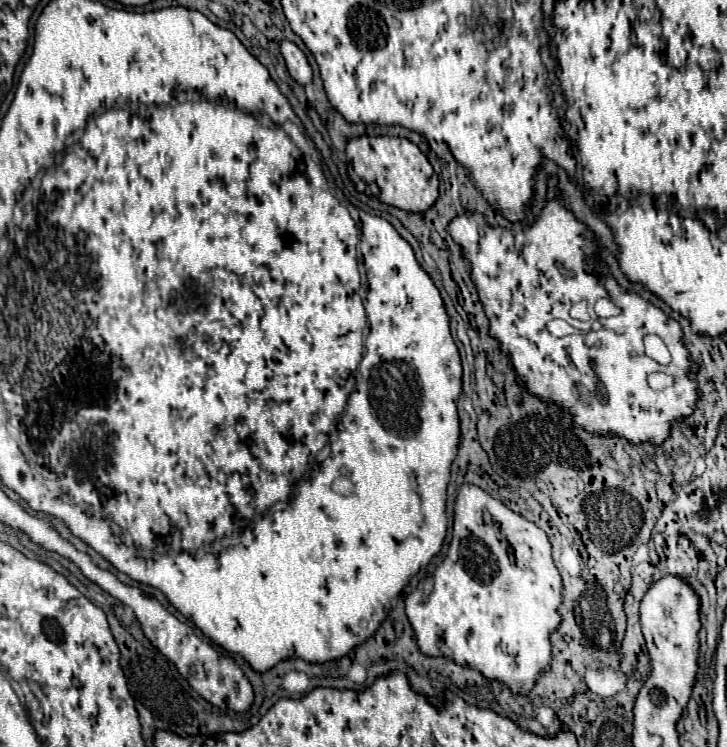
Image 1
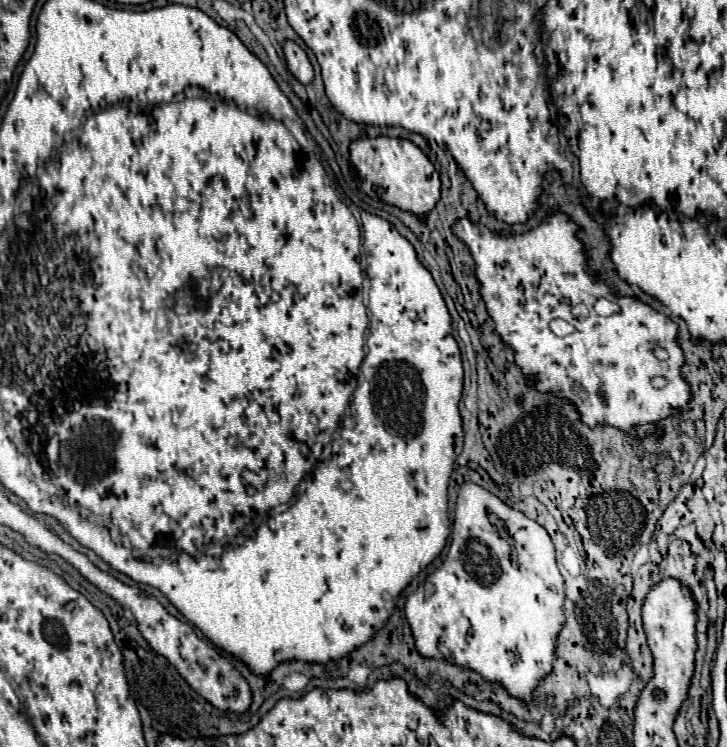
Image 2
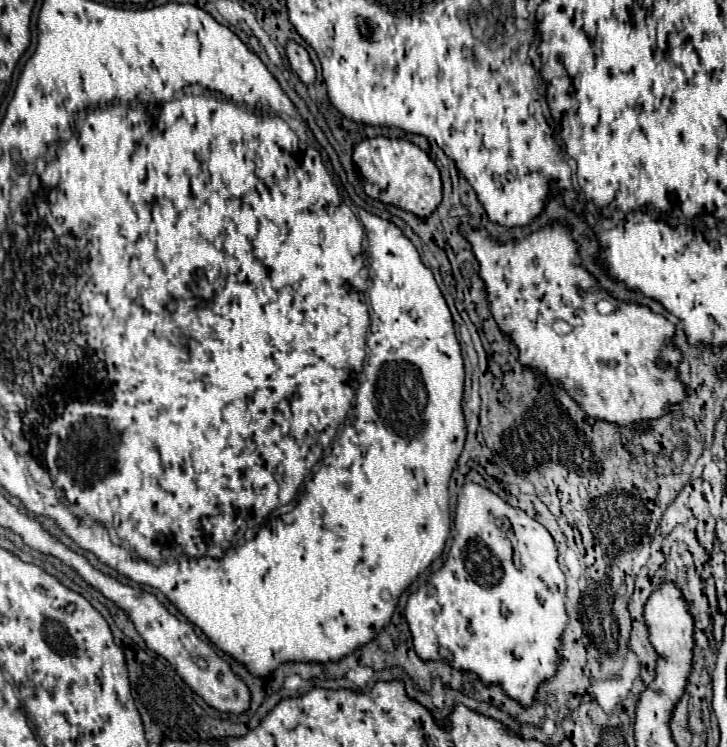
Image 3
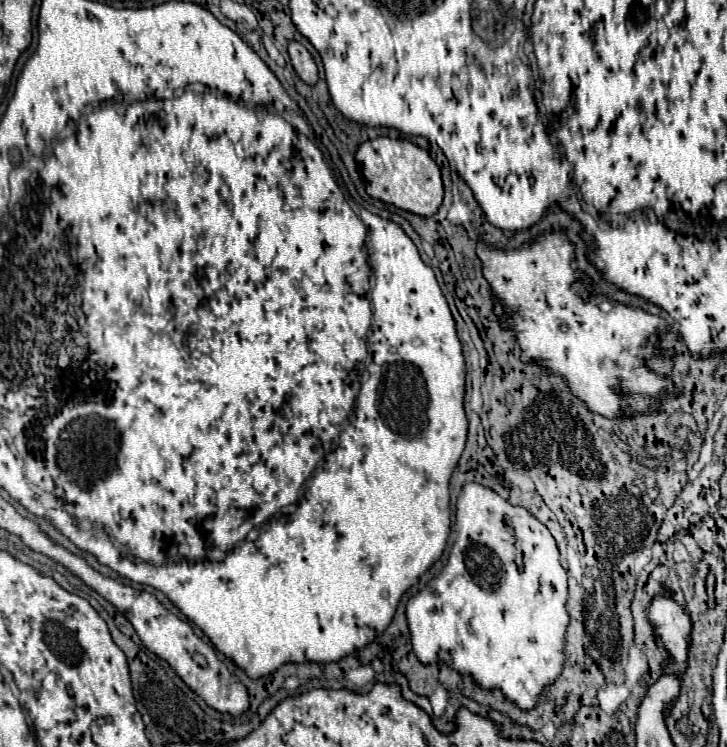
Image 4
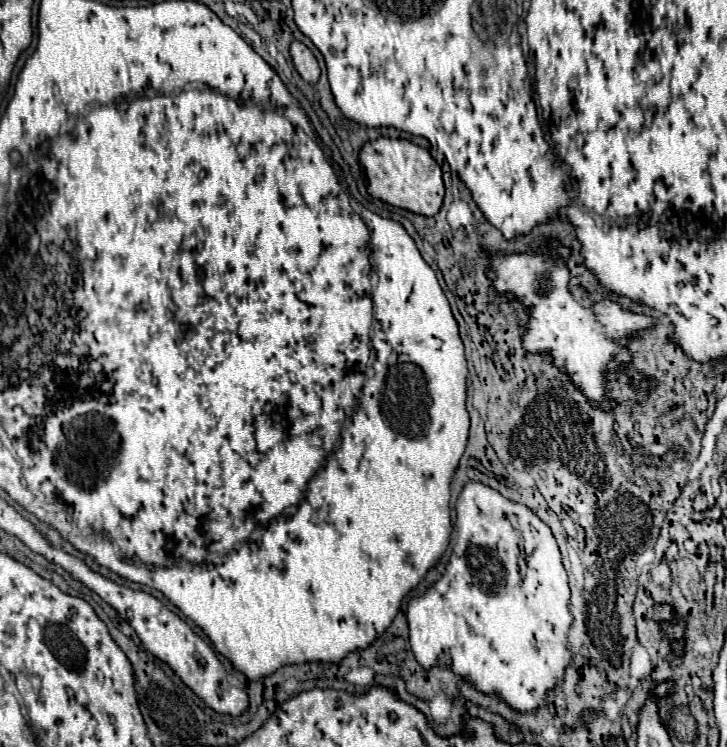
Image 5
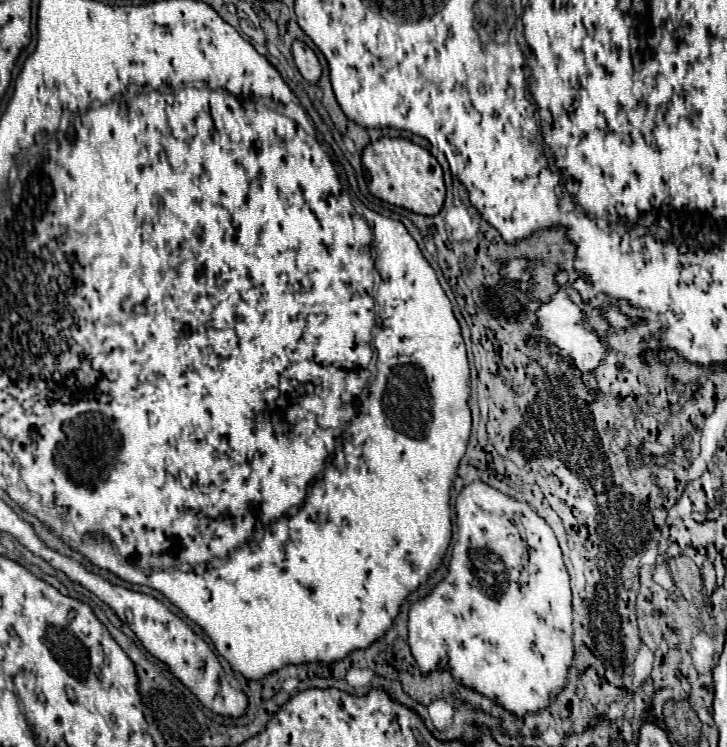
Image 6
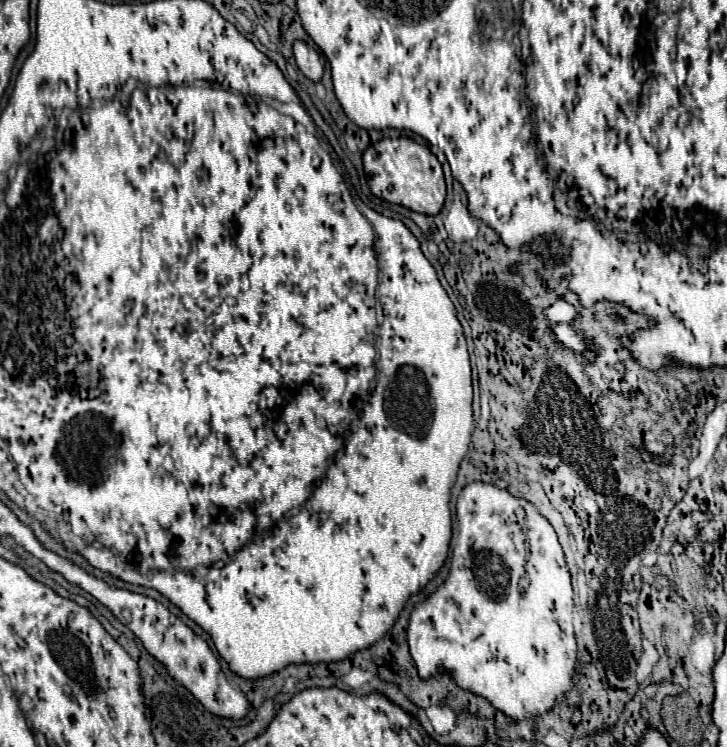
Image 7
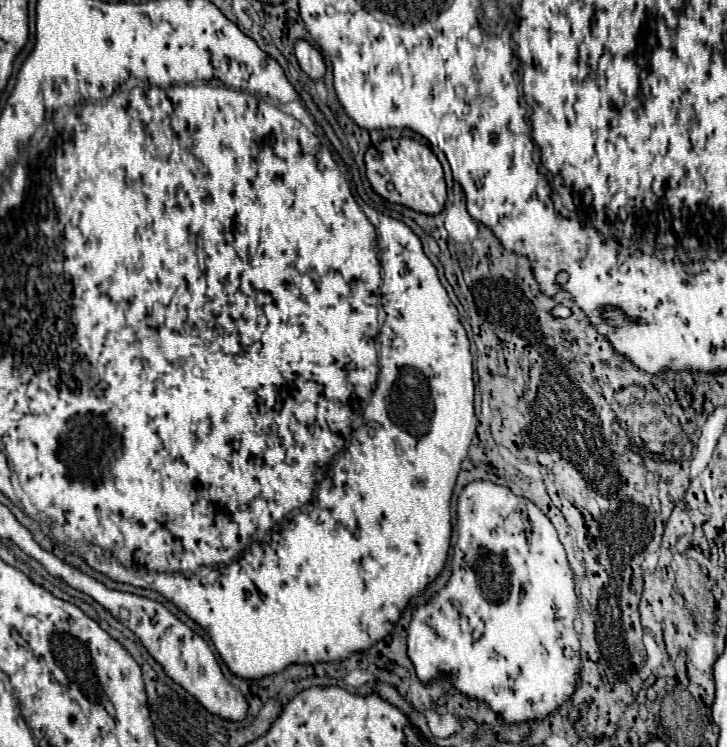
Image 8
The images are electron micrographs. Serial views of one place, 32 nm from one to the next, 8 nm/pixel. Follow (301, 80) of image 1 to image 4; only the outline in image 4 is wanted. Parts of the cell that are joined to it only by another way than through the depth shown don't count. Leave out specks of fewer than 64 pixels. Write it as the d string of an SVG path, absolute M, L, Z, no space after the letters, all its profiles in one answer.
M290 42L288 44L288 56L290 56L290 62L292 62L296 74L306 84L316 84L318 82L318 68L316 68L310 52L300 42Z

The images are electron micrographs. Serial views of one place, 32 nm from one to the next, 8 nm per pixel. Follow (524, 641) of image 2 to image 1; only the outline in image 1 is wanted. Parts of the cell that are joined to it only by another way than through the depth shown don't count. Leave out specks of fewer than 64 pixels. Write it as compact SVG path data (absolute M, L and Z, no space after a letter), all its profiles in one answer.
M462 484L462 488L458 490L458 496L456 496L456 504L454 504L454 524L452 524L452 540L450 540L450 548L444 556L444 560L440 562L440 566L434 570L434 576L432 576L432 590L430 592L424 592L423 585L420 585L409 594L405 601L405 612L416 632L416 638L418 638L418 646L424 654L428 656L440 656L442 654L442 644L446 644L452 652L452 660L456 664L468 664L470 668L476 668L480 670L486 678L490 680L500 680L504 684L510 686L512 692L528 692L532 686L534 686L534 680L536 676L548 668L550 664L550 632L560 624L560 616L558 616L558 604L562 600L562 578L552 562L552 552L550 552L550 542L546 538L546 534L532 522L524 520L522 516L514 514L510 508L506 508L500 500L492 498L490 494L486 494L482 488L474 486L474 484Z

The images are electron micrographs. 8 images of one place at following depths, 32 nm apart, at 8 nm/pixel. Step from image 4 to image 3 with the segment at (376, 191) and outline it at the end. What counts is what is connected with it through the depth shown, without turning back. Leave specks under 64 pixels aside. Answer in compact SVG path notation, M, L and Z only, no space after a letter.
M366 138L354 144L352 162L364 178L364 192L370 198L398 206L416 216L430 216L442 200L440 172L416 144L402 138Z

